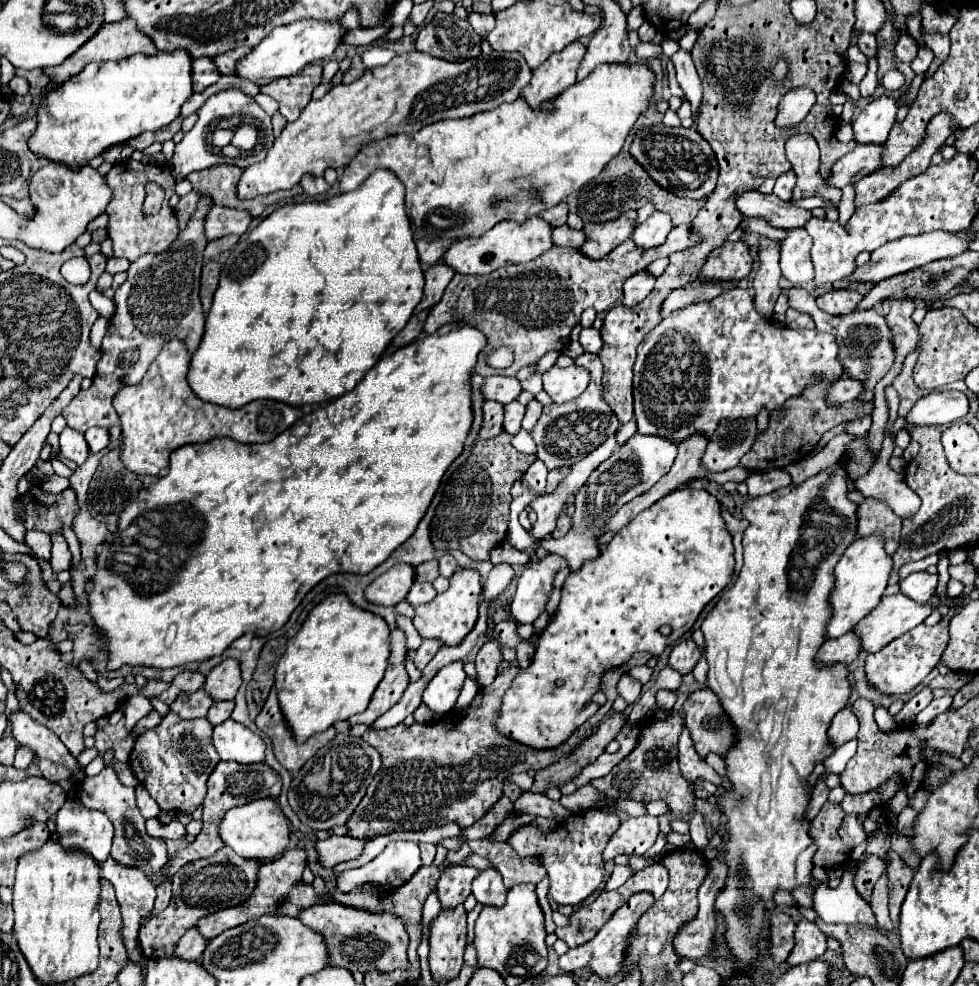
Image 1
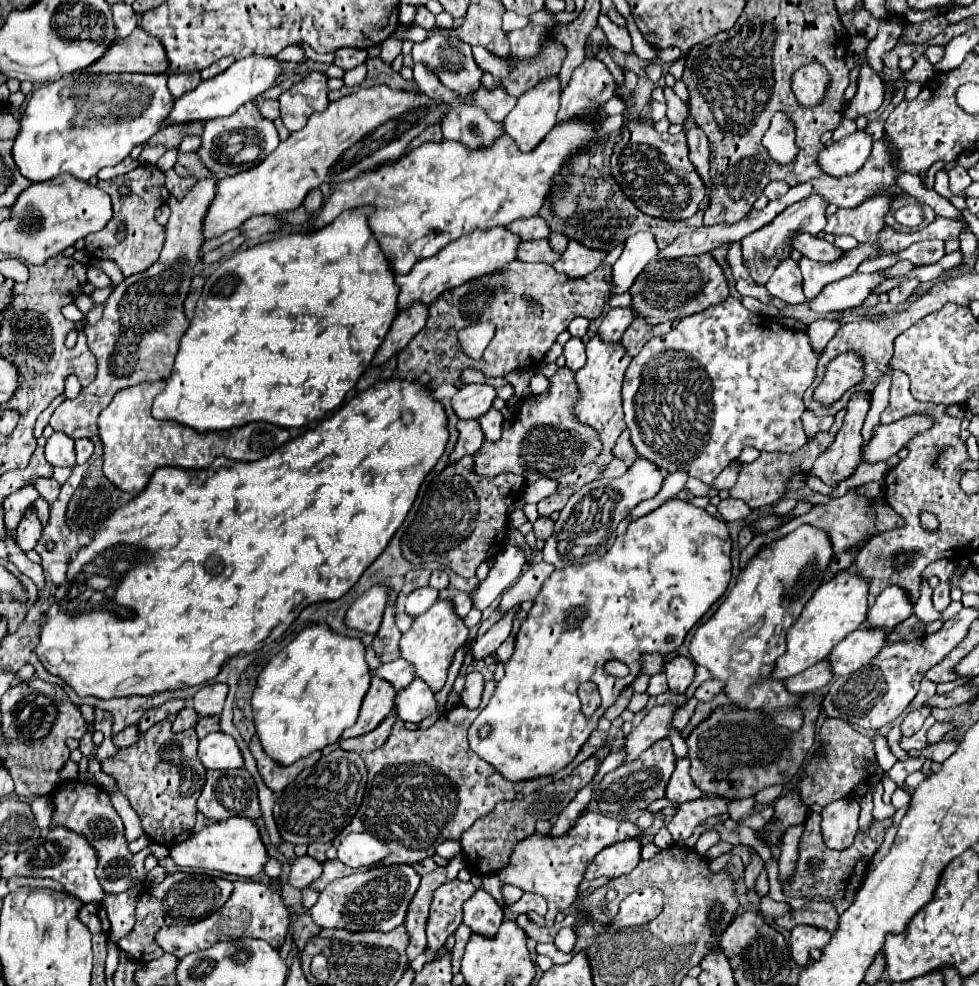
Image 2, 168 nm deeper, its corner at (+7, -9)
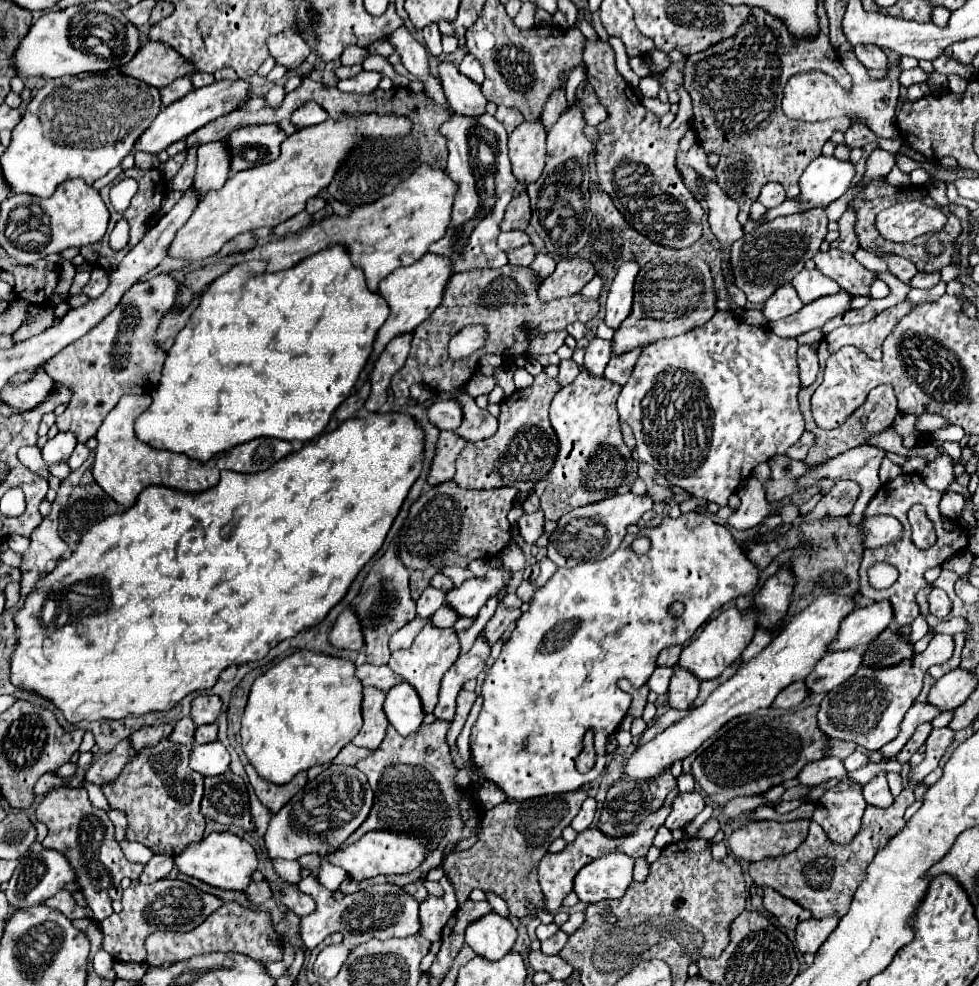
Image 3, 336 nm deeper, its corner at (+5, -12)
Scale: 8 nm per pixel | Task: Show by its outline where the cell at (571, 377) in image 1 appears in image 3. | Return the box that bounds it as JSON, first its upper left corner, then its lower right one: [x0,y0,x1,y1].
[514,369,534,389]

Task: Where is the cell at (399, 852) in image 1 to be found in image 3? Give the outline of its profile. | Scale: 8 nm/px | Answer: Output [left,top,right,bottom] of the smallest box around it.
[298,877,418,949]

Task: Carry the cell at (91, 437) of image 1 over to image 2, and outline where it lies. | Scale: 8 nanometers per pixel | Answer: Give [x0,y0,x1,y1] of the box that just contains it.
[76,438,94,464]

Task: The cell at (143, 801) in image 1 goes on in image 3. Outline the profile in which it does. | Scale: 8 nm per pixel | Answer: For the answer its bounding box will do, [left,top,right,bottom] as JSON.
[108,809,128,841]

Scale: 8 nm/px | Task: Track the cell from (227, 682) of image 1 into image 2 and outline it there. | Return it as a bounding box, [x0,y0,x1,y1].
[192,684,228,716]

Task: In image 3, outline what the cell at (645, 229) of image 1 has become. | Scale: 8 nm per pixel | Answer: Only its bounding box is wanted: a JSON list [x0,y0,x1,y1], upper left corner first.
[604,259,640,329]

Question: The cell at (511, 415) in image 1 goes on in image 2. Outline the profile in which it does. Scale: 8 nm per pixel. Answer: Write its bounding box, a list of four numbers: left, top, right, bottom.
[478,408,502,442]

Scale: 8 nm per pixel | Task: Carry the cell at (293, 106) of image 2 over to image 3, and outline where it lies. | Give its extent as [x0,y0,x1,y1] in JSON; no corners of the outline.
[290,101,328,129]

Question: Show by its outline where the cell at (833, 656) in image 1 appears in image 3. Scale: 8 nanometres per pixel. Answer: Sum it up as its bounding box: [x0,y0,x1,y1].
[772,681,810,709]

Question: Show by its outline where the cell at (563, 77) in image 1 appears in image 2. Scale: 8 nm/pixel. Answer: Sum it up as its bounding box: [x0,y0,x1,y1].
[504,76,560,152]

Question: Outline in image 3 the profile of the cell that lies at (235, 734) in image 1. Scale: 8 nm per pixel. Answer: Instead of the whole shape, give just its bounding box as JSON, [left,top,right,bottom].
[190,743,230,777]

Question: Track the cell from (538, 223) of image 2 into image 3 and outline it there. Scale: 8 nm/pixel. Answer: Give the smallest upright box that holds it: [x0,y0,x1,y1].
[498,231,530,251]

